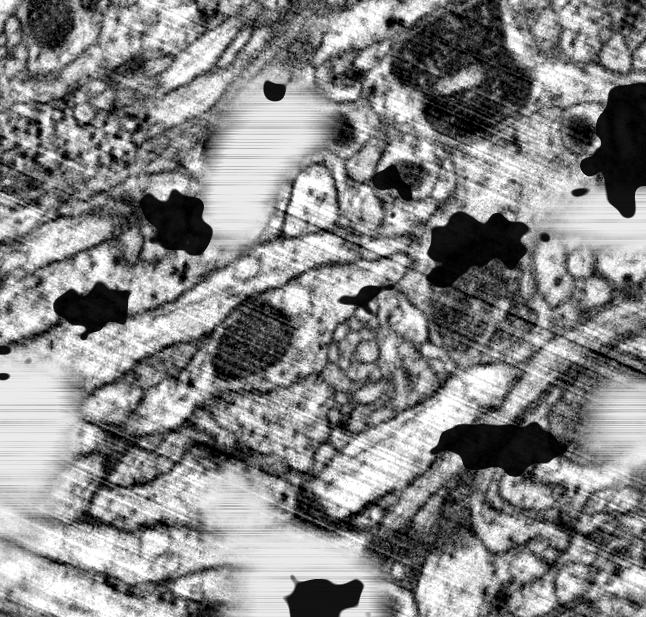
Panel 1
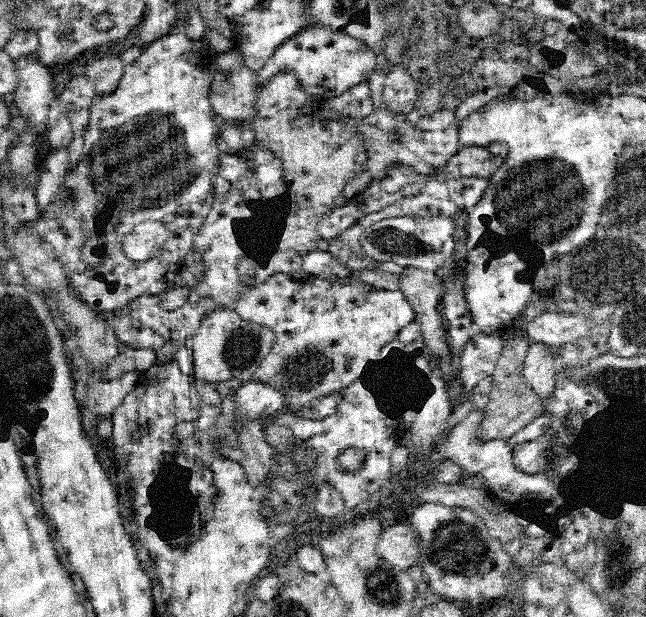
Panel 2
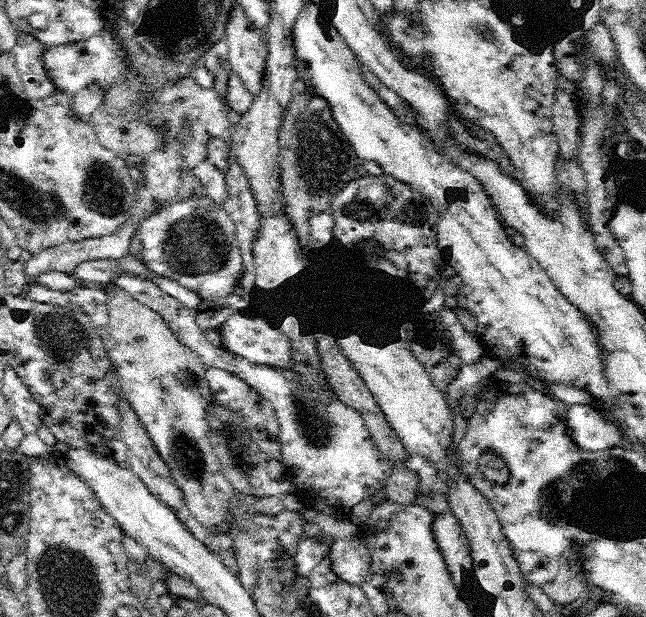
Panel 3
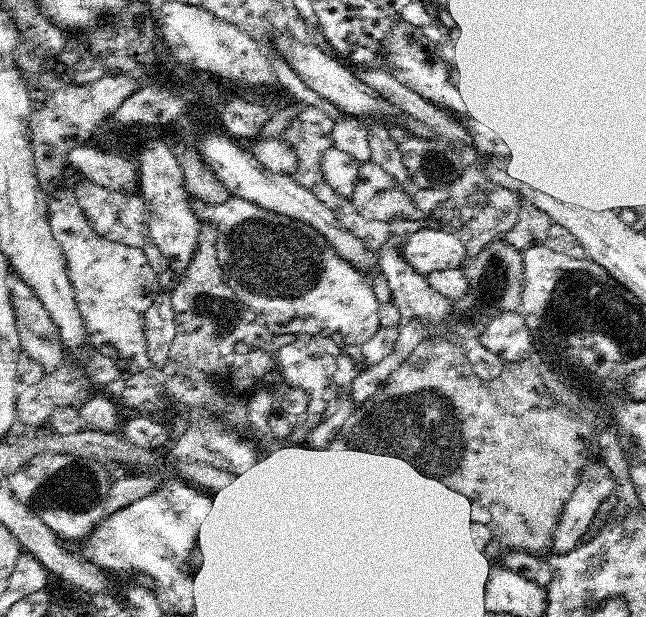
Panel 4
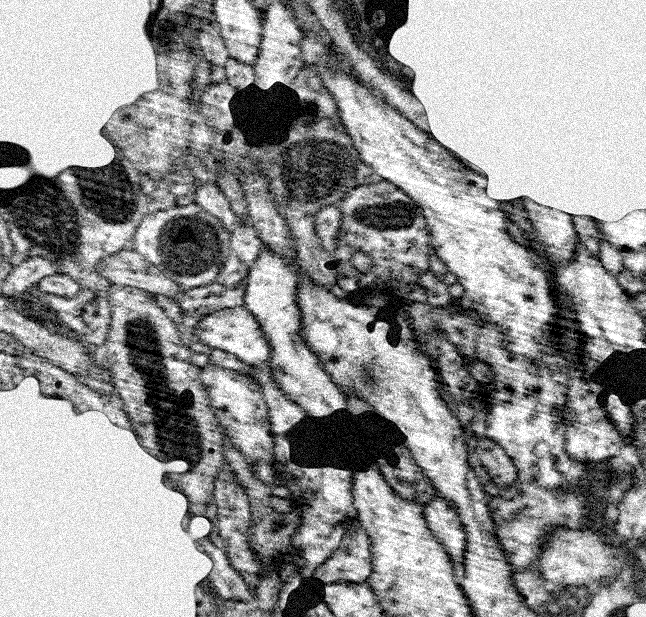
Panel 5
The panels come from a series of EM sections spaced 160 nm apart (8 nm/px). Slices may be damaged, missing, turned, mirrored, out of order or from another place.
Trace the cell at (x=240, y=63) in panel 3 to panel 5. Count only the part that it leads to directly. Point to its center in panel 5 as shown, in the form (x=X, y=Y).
(x=241, y=22)

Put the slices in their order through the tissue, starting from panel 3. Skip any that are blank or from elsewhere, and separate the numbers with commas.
3, 5, 1, 4, 2

